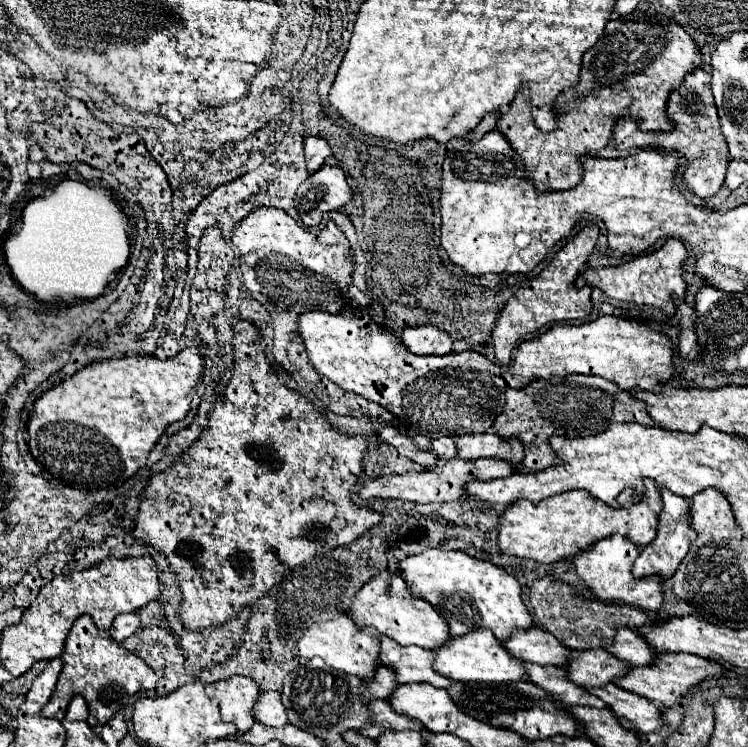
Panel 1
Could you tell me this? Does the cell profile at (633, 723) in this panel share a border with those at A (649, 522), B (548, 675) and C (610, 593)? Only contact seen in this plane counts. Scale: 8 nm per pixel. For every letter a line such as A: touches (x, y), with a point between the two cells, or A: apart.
A: apart
B: touches (600, 698)
C: apart

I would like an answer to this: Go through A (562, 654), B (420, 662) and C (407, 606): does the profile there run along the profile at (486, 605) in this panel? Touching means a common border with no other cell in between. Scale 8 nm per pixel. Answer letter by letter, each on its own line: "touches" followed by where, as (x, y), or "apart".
A: touches (517, 629)
B: apart
C: touches (428, 602)

